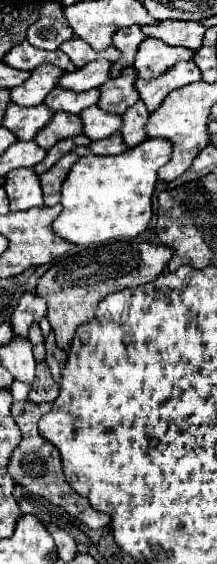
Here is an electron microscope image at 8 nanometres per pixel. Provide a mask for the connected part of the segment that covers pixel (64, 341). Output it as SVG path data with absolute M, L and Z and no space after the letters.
M113 241L91 247L75 247L69 251L37 283L37 295L47 299L47 319L59 347L69 349L77 327L95 317L95 309L105 295L155 281L167 269L173 253L175 251L167 245L137 241Z

